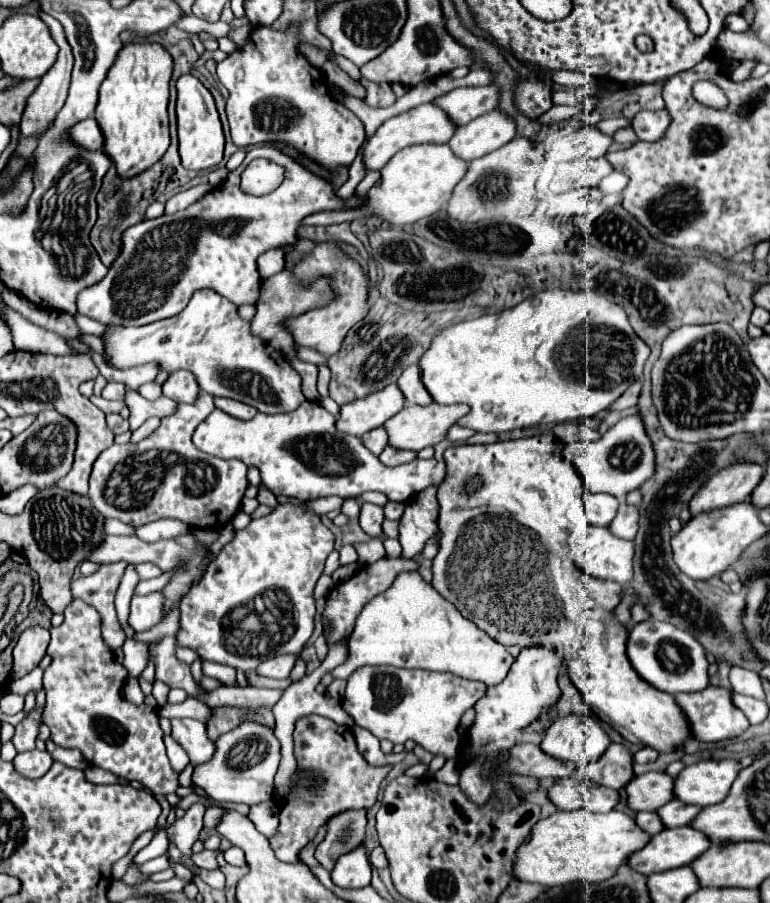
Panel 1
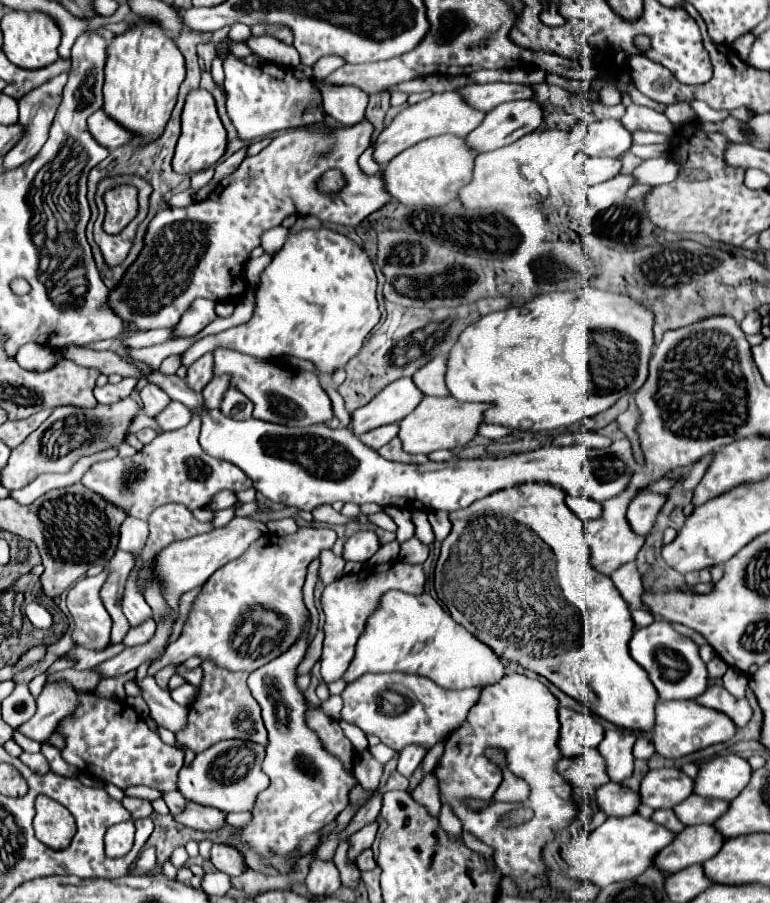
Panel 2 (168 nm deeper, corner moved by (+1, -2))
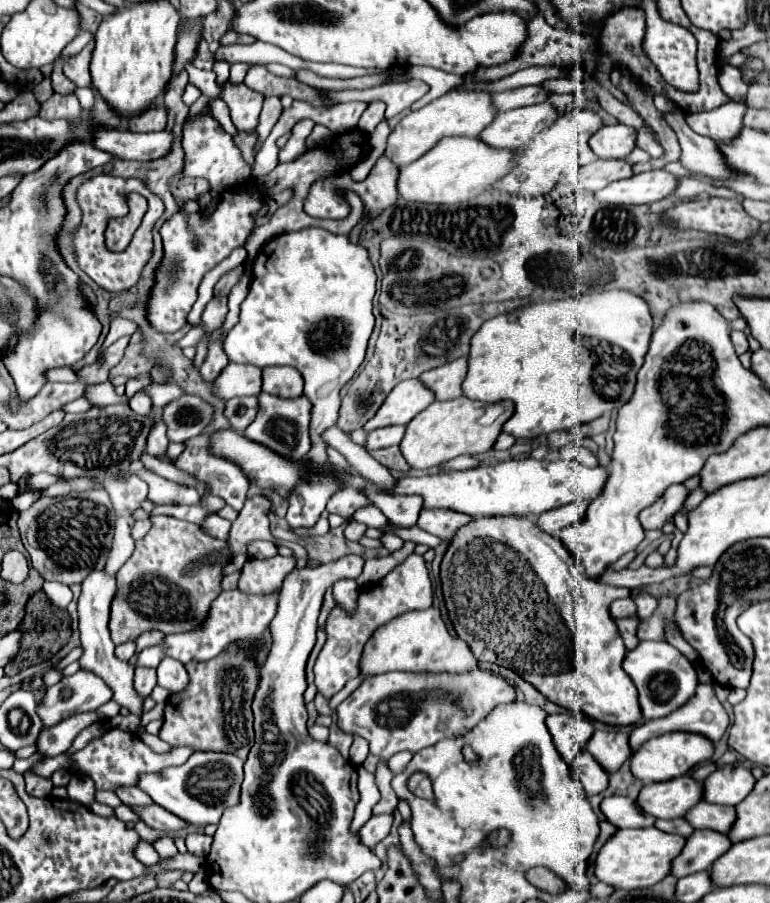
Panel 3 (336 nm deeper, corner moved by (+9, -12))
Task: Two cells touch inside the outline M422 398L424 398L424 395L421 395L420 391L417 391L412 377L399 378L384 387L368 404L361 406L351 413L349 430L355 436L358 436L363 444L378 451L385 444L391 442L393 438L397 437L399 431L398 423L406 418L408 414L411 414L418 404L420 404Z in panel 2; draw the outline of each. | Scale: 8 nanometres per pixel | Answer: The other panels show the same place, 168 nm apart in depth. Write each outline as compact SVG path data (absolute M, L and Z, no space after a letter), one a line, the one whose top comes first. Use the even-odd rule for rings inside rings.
M412 377L399 378L384 387L368 404L351 413L349 430L360 435L388 424L401 422L420 404L424 395L417 391Z
M398 423L388 424L386 426L380 426L374 428L370 432L360 435L359 439L372 448L373 450L380 450L385 444L391 442L393 438L397 437L399 431Z

